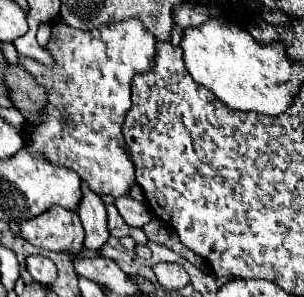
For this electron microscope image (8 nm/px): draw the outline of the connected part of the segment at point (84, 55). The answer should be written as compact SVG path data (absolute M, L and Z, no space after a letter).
M53 19L51 39L45 49L53 57L51 67L19 55L19 67L43 85L47 93L41 121L23 123L25 149L31 155L51 161L51 165L75 169L97 195L129 195L131 185L137 185L137 181L135 167L123 145L121 125L131 107L131 77L151 69L155 63L153 33L139 19L99 25L91 31L79 31L61 19Z

